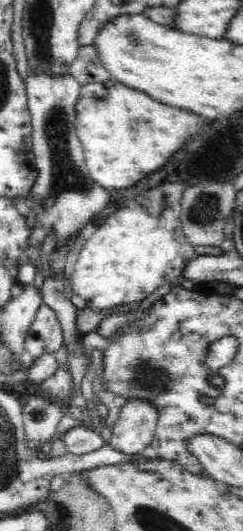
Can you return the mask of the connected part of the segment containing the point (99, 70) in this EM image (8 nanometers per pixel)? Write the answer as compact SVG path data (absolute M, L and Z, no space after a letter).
M94 44L81 47L76 60L70 66L70 72L81 85L104 82L111 78Z

